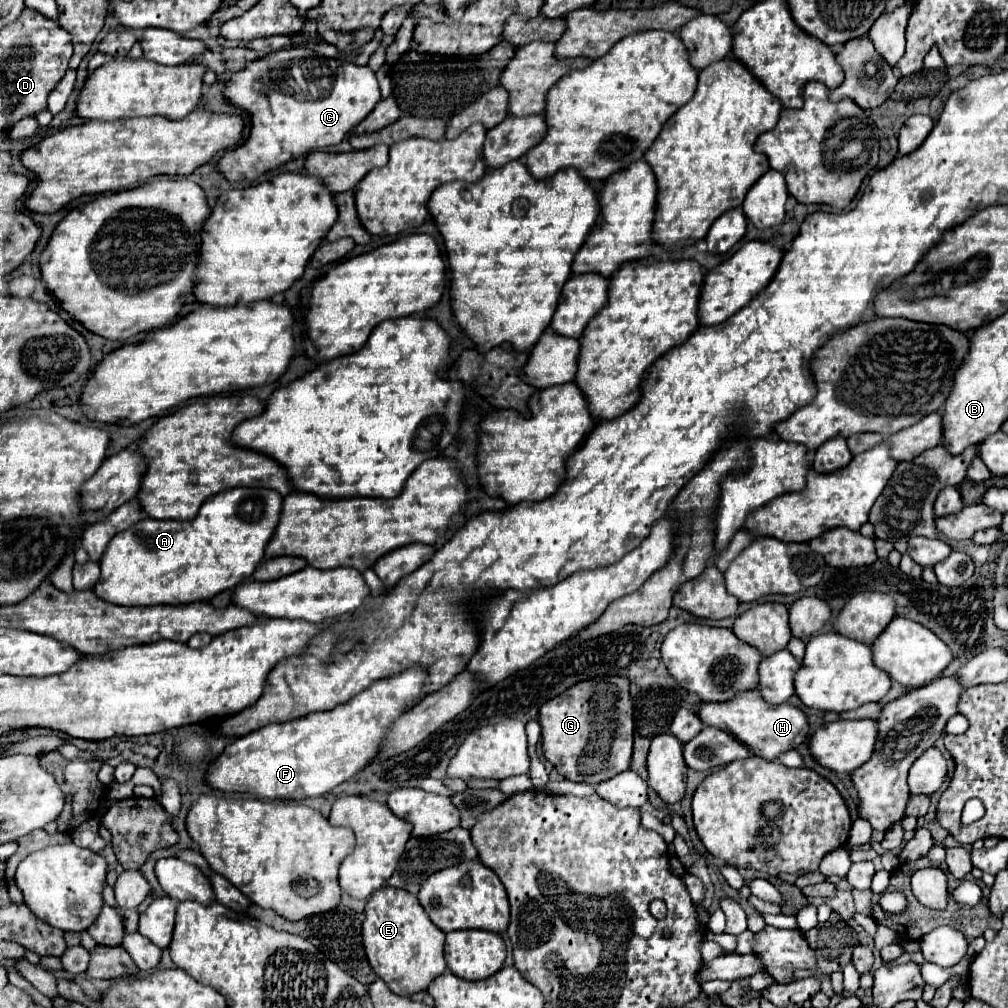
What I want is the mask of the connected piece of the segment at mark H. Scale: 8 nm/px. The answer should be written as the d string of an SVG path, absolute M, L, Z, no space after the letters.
M751 690L749 694L739 694L739 698L735 698L733 702L723 702L723 704L703 702L699 710L699 718L707 726L715 726L725 732L731 732L755 756L761 756L765 760L777 760L783 752L801 746L809 736L809 720L801 708L789 702L773 706L765 702L761 692L757 690Z

